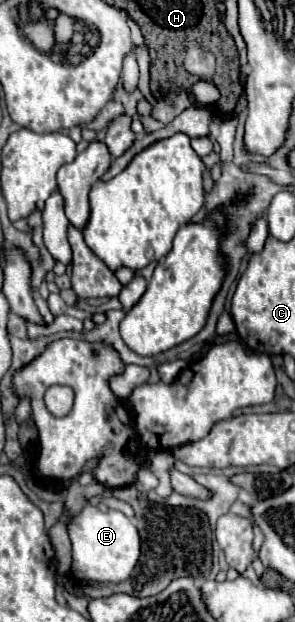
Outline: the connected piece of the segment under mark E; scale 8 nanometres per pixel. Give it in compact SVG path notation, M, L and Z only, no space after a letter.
M86 504L86 508L78 516L74 516L70 520L68 532L70 532L70 540L72 540L70 576L74 580L78 580L82 584L88 584L88 582L108 584L108 582L124 582L124 580L128 580L128 576L134 570L134 566L138 562L138 556L140 556L140 536L138 536L138 530L136 530L136 526L134 526L134 522L130 518L126 518L122 512L116 512L116 510L102 512L100 508L94 508L92 504Z

